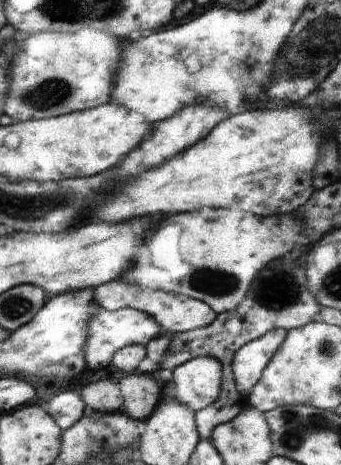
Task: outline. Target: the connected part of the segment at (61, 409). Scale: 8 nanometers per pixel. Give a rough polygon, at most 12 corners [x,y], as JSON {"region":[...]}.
{"region":[[60,393],[45,405],[65,431],[89,411],[82,395]]}

